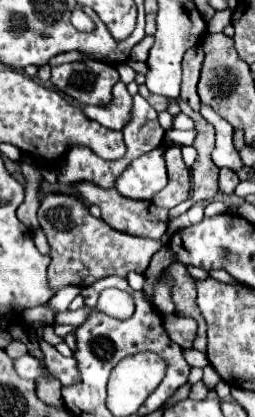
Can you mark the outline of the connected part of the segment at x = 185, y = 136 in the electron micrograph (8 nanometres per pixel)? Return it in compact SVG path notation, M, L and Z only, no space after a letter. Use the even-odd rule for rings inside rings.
M169 130L165 134L165 140L173 144L193 144L193 138L195 138L193 130Z

